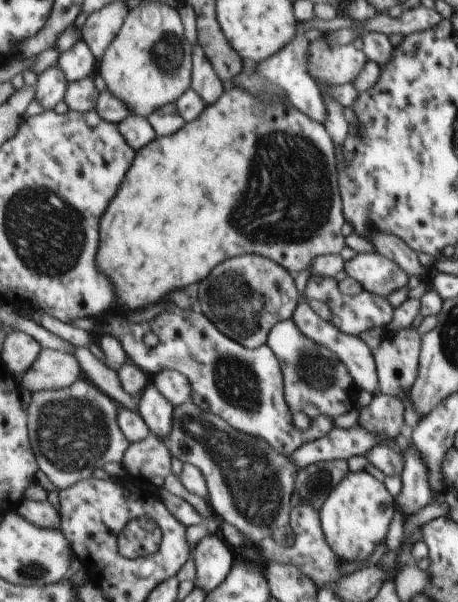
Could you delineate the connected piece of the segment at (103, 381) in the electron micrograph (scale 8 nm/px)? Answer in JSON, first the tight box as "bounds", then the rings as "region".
{"bounds":[74,346,139,412],"region":[[[74,346],[74,357],[81,363],[81,368],[85,371],[94,385],[100,388],[106,395],[117,401],[119,405],[126,406],[130,411],[139,412],[139,397],[130,395],[123,387],[116,370],[110,369],[104,361],[94,357],[94,353],[88,346]]]}

